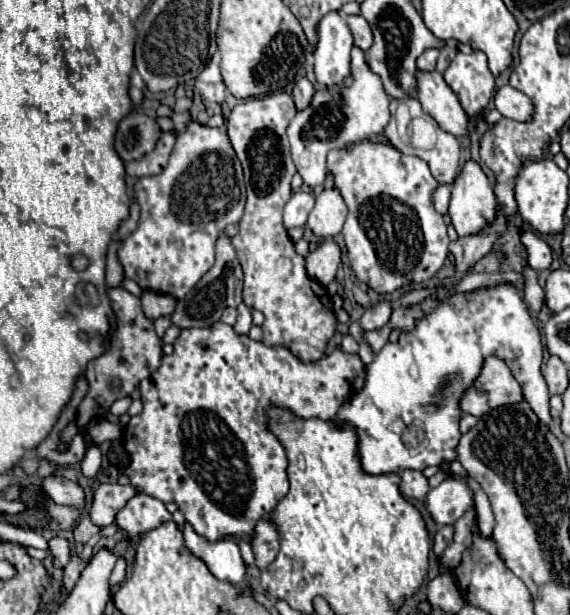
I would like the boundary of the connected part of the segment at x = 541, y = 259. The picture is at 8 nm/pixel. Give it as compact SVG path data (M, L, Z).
M531 230L521 234L521 242L529 252L529 266L533 270L547 270L551 266L551 248Z

